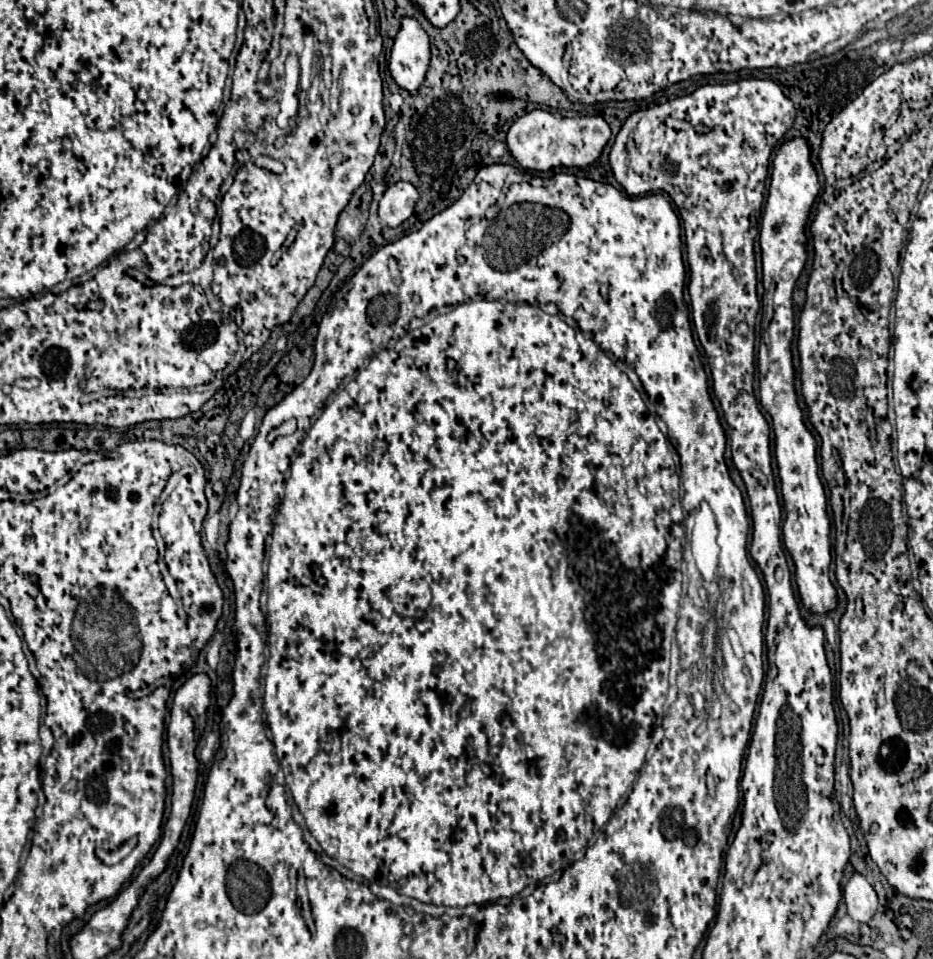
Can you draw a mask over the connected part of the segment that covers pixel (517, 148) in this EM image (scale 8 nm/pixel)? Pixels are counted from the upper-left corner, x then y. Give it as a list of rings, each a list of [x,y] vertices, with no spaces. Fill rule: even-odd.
[[[533,109],[519,117],[507,131],[507,147],[523,169],[549,171],[553,167],[587,167],[603,151],[611,129],[603,117],[561,117],[545,109]]]

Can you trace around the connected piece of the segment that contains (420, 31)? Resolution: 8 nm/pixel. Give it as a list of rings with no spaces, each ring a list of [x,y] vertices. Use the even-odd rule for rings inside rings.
[[[403,17],[401,29],[395,37],[389,57],[389,71],[393,81],[401,89],[415,95],[425,81],[429,59],[431,59],[429,35],[415,17]]]

